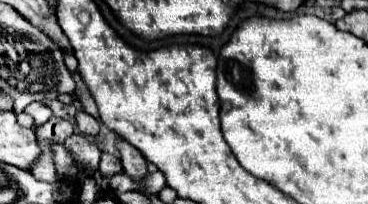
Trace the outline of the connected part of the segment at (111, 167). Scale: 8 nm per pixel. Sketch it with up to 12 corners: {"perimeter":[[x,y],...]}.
{"perimeter":[[101,155],[99,171],[103,177],[119,173],[117,157]]}

